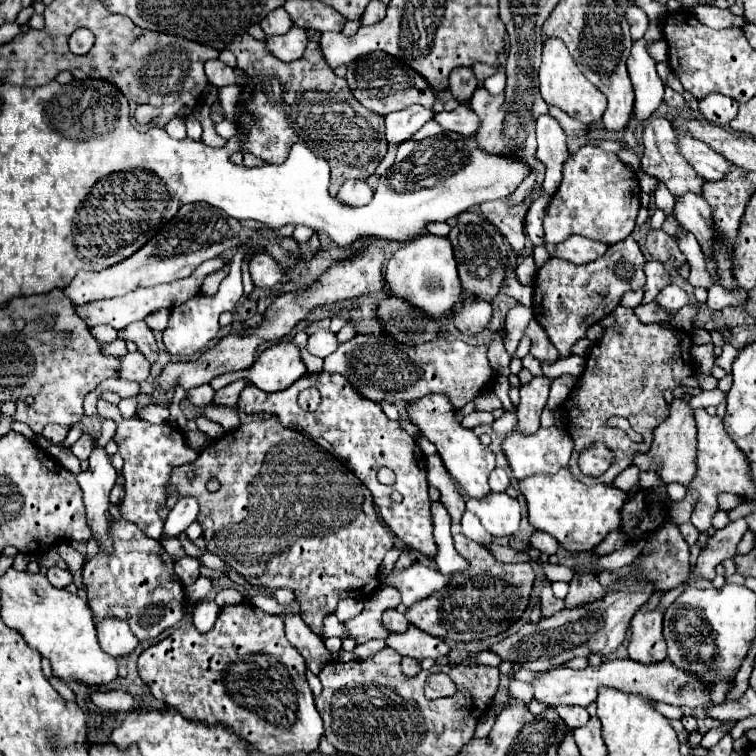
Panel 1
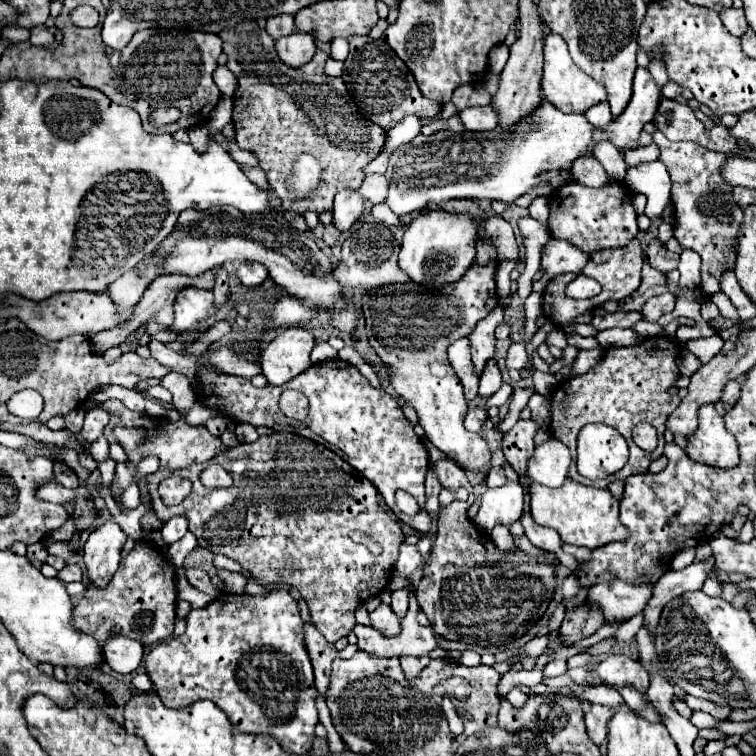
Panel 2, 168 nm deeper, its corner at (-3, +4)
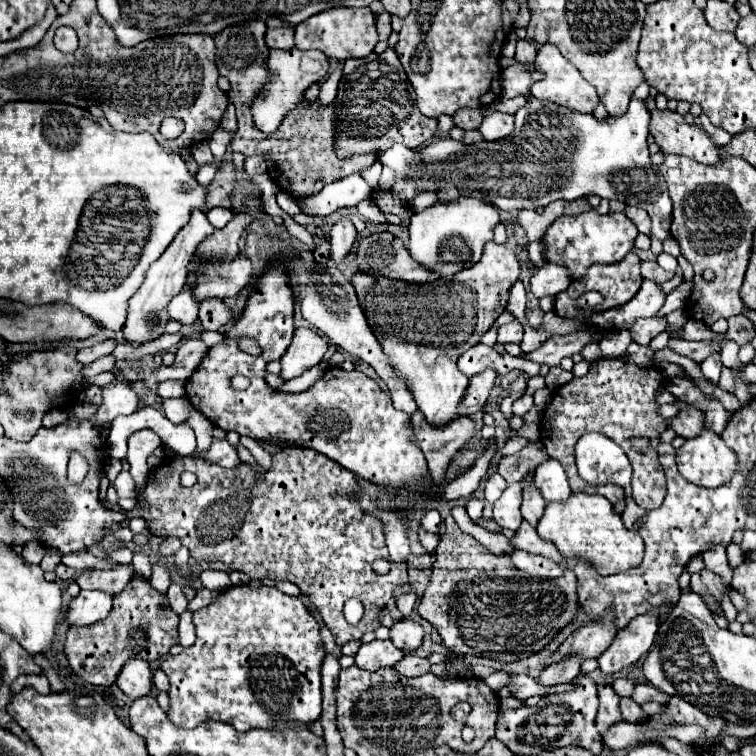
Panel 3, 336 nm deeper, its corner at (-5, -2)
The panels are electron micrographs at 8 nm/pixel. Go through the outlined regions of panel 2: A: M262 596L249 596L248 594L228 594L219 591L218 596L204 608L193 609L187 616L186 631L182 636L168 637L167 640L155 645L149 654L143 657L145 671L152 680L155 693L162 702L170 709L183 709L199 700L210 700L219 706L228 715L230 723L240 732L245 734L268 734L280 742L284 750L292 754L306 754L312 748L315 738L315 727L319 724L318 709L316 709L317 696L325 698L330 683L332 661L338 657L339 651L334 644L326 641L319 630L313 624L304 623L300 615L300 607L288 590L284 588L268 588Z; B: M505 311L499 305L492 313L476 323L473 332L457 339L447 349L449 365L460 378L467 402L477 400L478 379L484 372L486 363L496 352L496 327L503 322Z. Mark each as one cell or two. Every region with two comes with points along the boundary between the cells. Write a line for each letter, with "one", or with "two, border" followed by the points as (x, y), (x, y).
A: two, border (305, 623), (301, 627), (301, 635), (312, 666), (314, 684), (318, 695)
B: two, border (467, 336), (467, 340), (470, 343), (472, 369), (479, 376)

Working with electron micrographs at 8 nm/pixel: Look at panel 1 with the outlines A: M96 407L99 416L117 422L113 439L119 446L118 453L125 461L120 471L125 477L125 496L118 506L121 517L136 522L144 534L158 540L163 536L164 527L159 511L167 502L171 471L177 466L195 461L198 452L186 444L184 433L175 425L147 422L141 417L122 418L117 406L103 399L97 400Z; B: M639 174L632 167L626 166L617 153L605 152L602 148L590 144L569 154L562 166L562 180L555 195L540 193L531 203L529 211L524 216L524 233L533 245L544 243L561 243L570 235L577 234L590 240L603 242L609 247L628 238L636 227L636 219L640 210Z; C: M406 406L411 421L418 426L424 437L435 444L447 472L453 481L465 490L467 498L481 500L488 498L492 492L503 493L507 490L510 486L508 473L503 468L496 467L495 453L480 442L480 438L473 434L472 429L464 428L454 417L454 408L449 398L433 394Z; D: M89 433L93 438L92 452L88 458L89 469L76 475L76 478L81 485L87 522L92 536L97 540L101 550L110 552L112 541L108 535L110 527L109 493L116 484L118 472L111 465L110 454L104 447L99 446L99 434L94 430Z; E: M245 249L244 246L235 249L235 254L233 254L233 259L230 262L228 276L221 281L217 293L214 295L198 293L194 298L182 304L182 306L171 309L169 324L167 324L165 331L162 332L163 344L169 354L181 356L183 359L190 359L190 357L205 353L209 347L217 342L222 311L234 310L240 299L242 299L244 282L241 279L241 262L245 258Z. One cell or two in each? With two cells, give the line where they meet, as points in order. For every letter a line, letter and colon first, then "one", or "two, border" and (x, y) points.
A: one
B: two, border (552, 195), (542, 220), (544, 242)
C: two, border (496, 467), (487, 478), (487, 485), (492, 491)
D: one
E: one

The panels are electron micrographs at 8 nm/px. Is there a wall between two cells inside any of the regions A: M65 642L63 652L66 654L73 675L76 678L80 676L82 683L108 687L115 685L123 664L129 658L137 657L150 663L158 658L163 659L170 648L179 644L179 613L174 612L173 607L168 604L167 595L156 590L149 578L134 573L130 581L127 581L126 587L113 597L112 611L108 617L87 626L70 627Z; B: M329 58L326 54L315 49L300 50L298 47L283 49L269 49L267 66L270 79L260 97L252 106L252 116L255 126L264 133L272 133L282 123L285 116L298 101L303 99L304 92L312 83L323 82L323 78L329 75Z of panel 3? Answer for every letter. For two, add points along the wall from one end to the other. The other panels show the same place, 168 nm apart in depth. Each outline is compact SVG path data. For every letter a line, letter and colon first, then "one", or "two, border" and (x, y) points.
A: one
B: one

